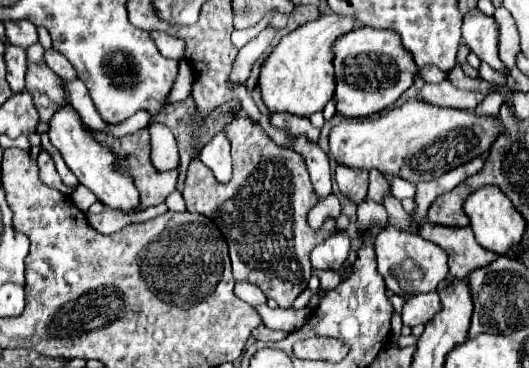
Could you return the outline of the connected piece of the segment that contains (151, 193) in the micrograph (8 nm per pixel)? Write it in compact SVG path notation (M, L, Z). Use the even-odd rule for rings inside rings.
M146 128L122 138L112 138L102 132L96 132L94 136L98 138L98 142L110 146L114 152L122 152L128 156L128 160L124 162L124 170L130 172L136 182L142 210L162 204L166 196L176 190L178 170L160 174L150 162L150 136Z

